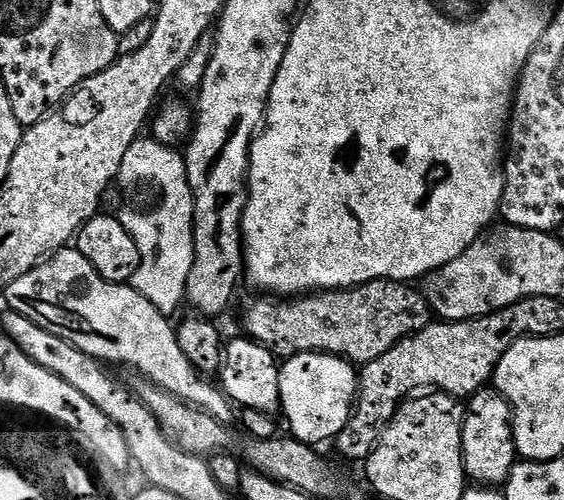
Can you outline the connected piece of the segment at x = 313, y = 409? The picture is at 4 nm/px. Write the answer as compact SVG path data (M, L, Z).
M300 354L294 358L284 359L280 363L279 372L279 407L280 413L285 413L289 421L288 433L303 444L314 448L320 447L320 442L332 443L343 432L343 428L353 415L353 407L359 393L359 370L354 363L334 354Z

